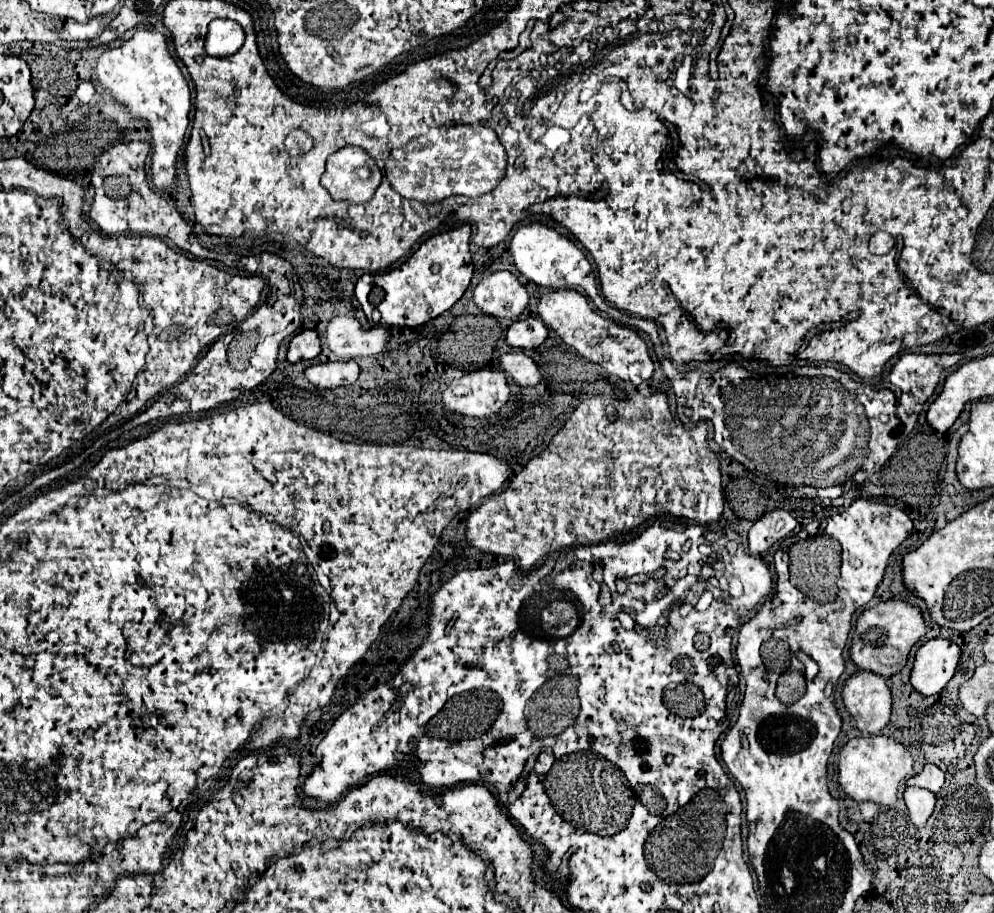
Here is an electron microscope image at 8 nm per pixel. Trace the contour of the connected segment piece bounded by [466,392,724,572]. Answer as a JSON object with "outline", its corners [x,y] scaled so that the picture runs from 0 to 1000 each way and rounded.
{"outline":[[[666,429],[652,435],[641,430],[629,440],[610,432],[590,436],[567,462],[563,473],[557,475],[555,484],[533,502],[525,517],[517,519],[509,537],[493,543],[473,561],[469,591],[477,602],[517,613],[525,627],[531,627],[557,605],[628,587],[658,565],[674,563],[700,570],[702,574],[720,572],[728,561],[728,537],[722,502],[712,491],[711,470],[710,461],[703,461],[696,469],[684,462],[680,467],[672,449],[670,432]]]}

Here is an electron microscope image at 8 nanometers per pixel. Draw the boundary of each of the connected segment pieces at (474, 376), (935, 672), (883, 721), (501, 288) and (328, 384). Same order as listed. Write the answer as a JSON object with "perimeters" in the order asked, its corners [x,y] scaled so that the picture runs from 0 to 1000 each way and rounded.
{"perimeters":[[[[479,405],[459,414],[445,429],[445,442],[465,456],[489,458],[513,436],[509,412],[499,405]]],[[[938,699],[922,714],[915,749],[930,762],[944,760],[964,732],[968,712],[954,699]]],[[[863,734],[851,745],[847,767],[867,802],[883,804],[895,789],[897,760],[889,740]]],[[[497,298],[481,309],[477,331],[491,346],[519,350],[531,333],[531,320],[515,298]]],[[[328,396],[328,399],[316,399],[308,403],[308,414],[320,425],[340,425],[340,423],[352,423],[358,418],[362,410],[362,401],[352,396]]]]}

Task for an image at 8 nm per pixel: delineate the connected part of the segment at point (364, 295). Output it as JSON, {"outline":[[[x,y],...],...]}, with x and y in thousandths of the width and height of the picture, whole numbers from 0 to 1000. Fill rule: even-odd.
{"outline":[[[465,245],[457,252],[433,258],[429,265],[423,267],[423,272],[402,289],[402,294],[396,294],[386,300],[366,300],[358,309],[358,326],[364,333],[364,340],[368,344],[371,355],[375,358],[378,354],[374,350],[376,335],[370,331],[372,315],[382,313],[388,320],[388,326],[380,333],[382,342],[382,355],[386,357],[408,357],[419,359],[429,355],[431,350],[443,346],[445,342],[453,340],[459,329],[465,326],[467,318],[473,311],[477,289],[473,280],[473,248]]]}

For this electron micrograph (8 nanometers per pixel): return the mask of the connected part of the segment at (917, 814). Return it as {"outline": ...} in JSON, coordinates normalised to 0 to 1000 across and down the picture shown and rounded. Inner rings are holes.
{"outline":[[[911,863],[909,867],[909,878],[913,883],[913,892],[915,898],[920,900],[920,905],[930,905],[932,898],[936,896],[940,881],[942,881],[942,872],[934,865],[926,865],[926,863]]]}

